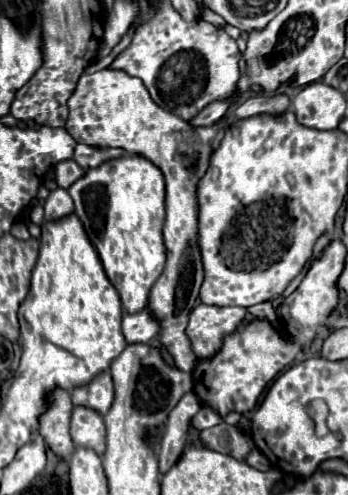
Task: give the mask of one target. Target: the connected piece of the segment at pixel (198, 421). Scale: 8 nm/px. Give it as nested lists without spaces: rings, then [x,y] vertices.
[[[202,406],[202,408],[198,410],[198,414],[192,418],[192,426],[194,426],[196,430],[212,428],[212,426],[216,426],[218,422],[220,422],[220,416],[218,416],[214,410],[206,408],[206,406]]]

